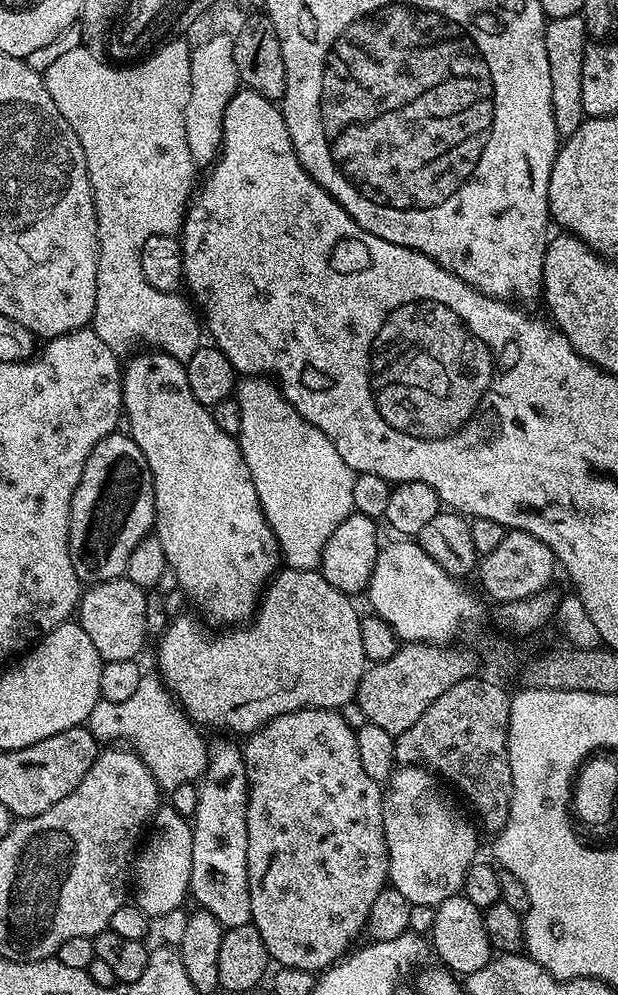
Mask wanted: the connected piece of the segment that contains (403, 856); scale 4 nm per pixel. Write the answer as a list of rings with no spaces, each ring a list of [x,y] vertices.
[[[405,765],[404,767],[395,769],[393,776],[388,782],[386,790],[387,798],[383,806],[383,832],[387,842],[388,850],[388,877],[391,887],[396,888],[400,894],[405,895],[412,905],[430,905],[436,907],[446,898],[457,896],[461,893],[464,887],[465,875],[468,873],[471,864],[475,863],[477,859],[476,852],[478,850],[478,834],[475,828],[470,824],[469,820],[462,816],[459,810],[452,804],[442,801],[441,796],[438,794],[437,777],[427,768],[421,765]]]

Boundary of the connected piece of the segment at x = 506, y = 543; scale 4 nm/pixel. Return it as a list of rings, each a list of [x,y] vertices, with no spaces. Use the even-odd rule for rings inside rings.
[[[505,531],[501,544],[490,554],[480,556],[478,560],[478,577],[484,592],[490,599],[500,604],[518,602],[522,598],[530,598],[534,594],[545,591],[552,580],[552,575],[558,572],[556,556],[534,534],[525,532]]]

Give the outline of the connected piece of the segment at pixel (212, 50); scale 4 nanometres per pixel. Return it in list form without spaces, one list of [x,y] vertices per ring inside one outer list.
[[[224,37],[208,41],[208,44],[204,44],[203,48],[196,52],[192,68],[193,87],[185,112],[186,142],[197,165],[208,166],[218,156],[226,106],[241,87],[240,75],[234,66],[234,43],[229,43]]]

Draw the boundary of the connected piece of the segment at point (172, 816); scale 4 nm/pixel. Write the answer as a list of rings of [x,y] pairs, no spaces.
[[[170,806],[157,808],[155,816],[150,821],[150,831],[134,860],[134,903],[148,917],[161,918],[175,908],[185,907],[184,899],[189,899],[192,887],[193,854],[194,838],[189,817],[178,814],[178,810]]]

